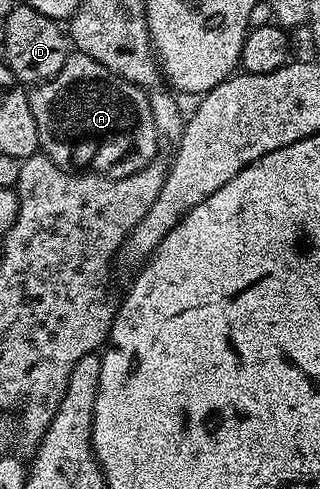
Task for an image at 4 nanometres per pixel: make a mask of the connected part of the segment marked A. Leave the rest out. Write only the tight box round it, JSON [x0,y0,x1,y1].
[27,51,161,177]

